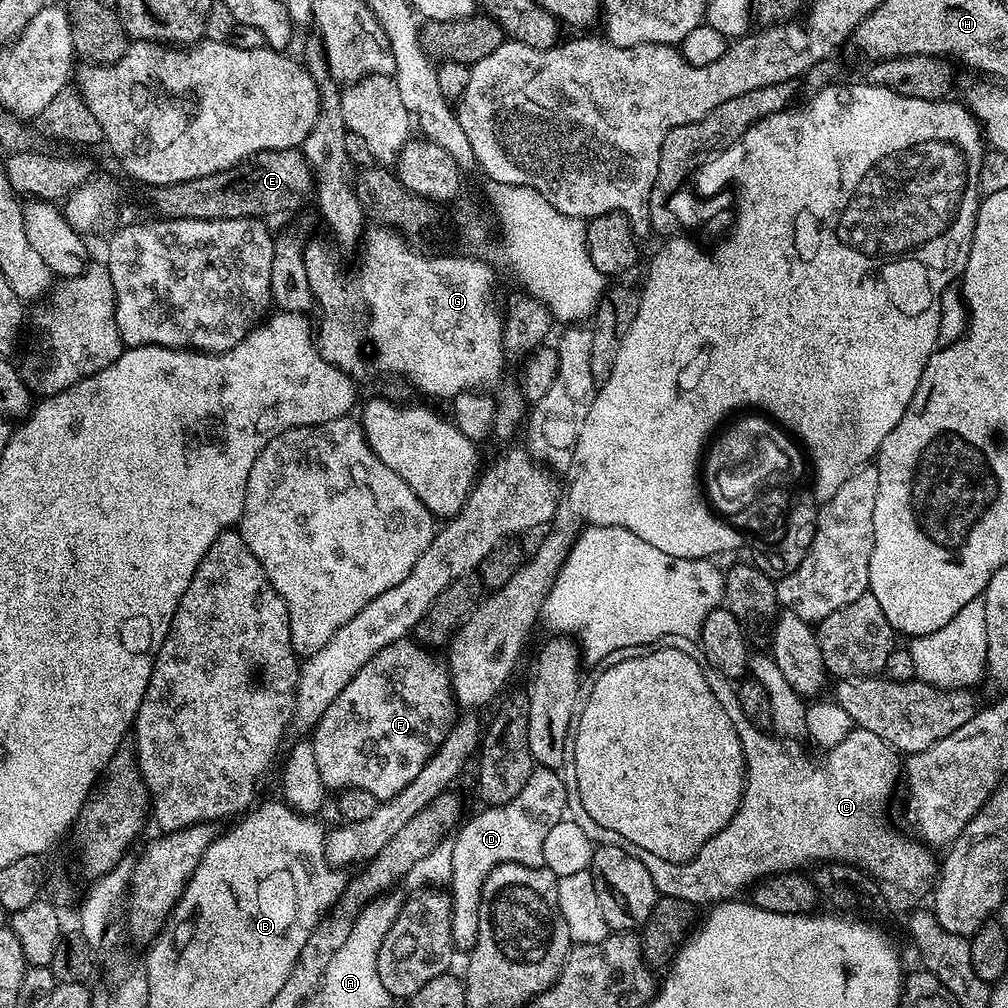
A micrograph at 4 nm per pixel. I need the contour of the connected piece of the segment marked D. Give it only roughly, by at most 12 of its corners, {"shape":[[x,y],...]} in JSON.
{"shape":[[533,767],[510,802],[455,833],[452,948],[476,945],[480,891],[500,864],[543,865],[565,777]]}

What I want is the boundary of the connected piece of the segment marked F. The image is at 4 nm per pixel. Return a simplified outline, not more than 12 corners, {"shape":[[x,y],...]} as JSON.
{"shape":[[378,650],[310,736],[325,789],[391,800],[440,745],[449,667]]}

